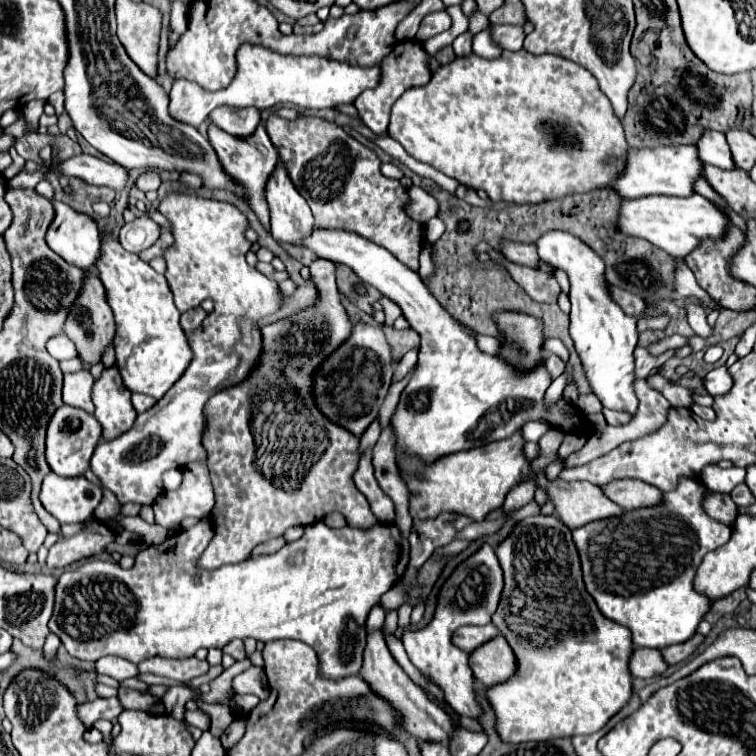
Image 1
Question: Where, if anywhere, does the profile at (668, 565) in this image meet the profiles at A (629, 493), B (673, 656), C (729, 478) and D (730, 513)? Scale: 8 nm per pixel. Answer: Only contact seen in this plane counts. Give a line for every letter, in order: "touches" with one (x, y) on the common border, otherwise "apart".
A: touches (647, 506)
B: touches (677, 643)
C: touches (703, 483)
D: touches (710, 515)

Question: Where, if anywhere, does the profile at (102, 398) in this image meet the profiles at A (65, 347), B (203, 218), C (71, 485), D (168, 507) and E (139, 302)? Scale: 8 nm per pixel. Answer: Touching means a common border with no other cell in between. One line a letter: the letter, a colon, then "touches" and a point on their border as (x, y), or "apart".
A: apart
B: touches (121, 433)
C: apart
D: apart
E: touches (122, 379)

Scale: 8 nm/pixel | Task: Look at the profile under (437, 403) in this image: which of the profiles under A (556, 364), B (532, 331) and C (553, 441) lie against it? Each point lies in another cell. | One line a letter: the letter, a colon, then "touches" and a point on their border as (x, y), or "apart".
A: touches (547, 371)
B: touches (513, 366)
C: touches (559, 429)

